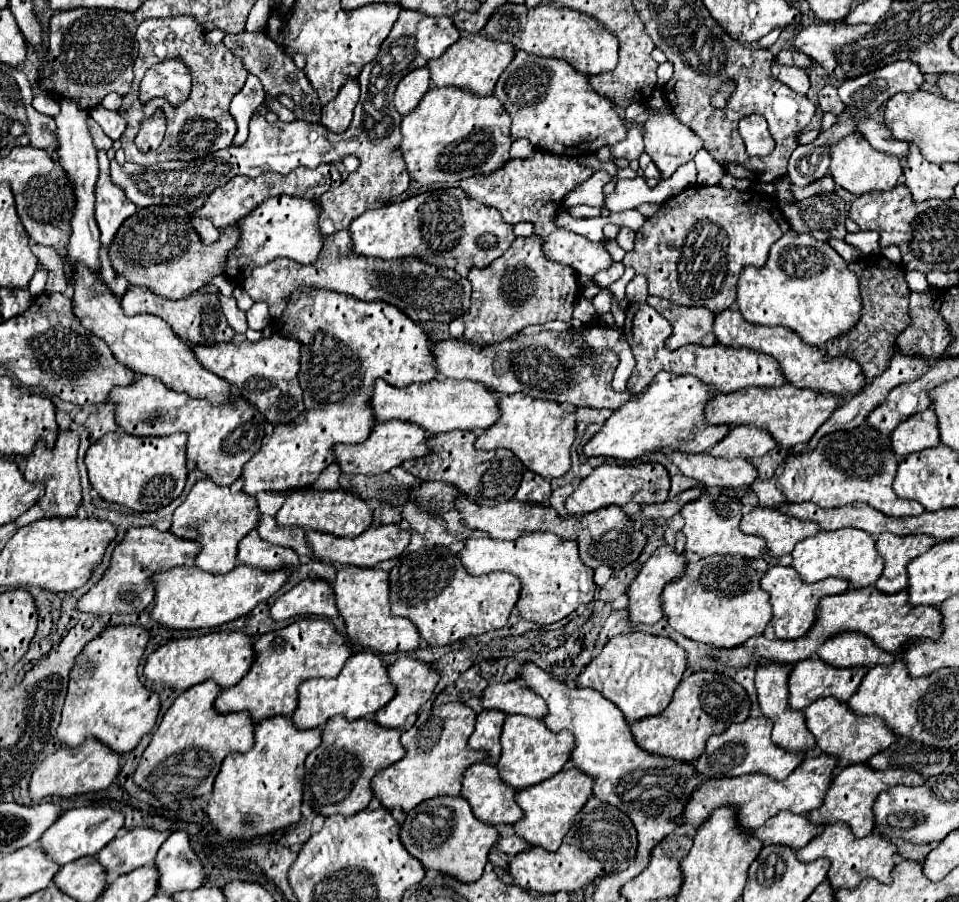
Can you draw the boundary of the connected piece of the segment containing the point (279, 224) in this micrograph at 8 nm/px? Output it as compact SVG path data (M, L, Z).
M278 195L272 199L266 199L254 213L246 215L238 227L242 227L242 243L238 243L236 249L230 251L230 257L226 261L226 277L230 277L236 283L242 283L254 267L266 265L274 261L276 257L286 257L298 263L314 263L322 251L324 235L318 229L320 219L320 201L308 201L300 197L288 197Z

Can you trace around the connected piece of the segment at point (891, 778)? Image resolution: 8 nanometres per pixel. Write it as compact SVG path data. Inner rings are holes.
M866 763L848 765L834 777L834 781L828 787L828 795L822 803L822 807L808 813L808 819L814 823L834 823L834 821L846 821L852 827L852 833L856 837L866 837L874 831L874 801L876 797L894 787L894 785L922 785L926 779L920 773L914 771L902 771L902 769L886 769L886 771L874 771Z

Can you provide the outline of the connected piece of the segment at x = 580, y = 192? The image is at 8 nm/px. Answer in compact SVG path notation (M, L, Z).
M596 171L588 181L584 181L578 189L570 191L564 207L574 207L574 205L592 205L592 207L600 207L601 215L608 217L610 211L604 209L604 193L602 187L610 181L610 175L606 171Z

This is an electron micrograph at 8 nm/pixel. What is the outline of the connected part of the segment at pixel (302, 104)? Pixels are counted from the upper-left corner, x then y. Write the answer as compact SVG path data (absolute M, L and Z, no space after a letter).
M242 31L242 33L238 33L238 35L228 35L228 37L224 39L224 45L226 45L234 55L238 55L238 57L244 61L246 69L248 69L252 75L256 75L256 77L260 79L260 83L262 83L262 87L264 87L264 91L266 91L268 97L278 99L278 95L288 95L288 97L292 97L294 103L296 103L294 113L296 113L298 119L310 121L310 123L318 123L318 121L320 121L322 103L320 103L316 91L312 89L310 81L304 77L304 71L296 69L296 65L292 63L292 59L286 57L286 53L282 53L282 49L278 49L278 45L276 45L264 31L260 31L260 33Z

